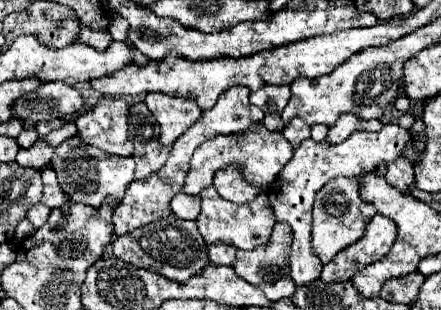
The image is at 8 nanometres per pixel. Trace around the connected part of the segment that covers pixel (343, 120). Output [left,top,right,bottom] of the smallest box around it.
[325,112,381,144]

